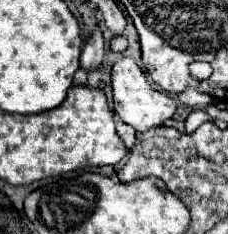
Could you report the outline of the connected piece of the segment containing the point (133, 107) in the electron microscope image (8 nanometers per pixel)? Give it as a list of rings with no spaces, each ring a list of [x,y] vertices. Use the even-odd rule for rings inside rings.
[[[123,58],[115,62],[111,72],[111,86],[113,86],[113,110],[121,118],[121,122],[133,126],[137,132],[145,132],[149,128],[161,126],[165,120],[169,120],[175,114],[175,100],[159,90],[153,90],[153,86],[147,82],[143,70],[135,64],[133,58]]]

